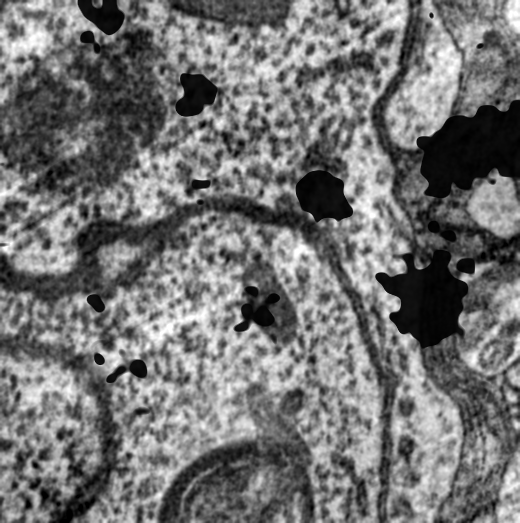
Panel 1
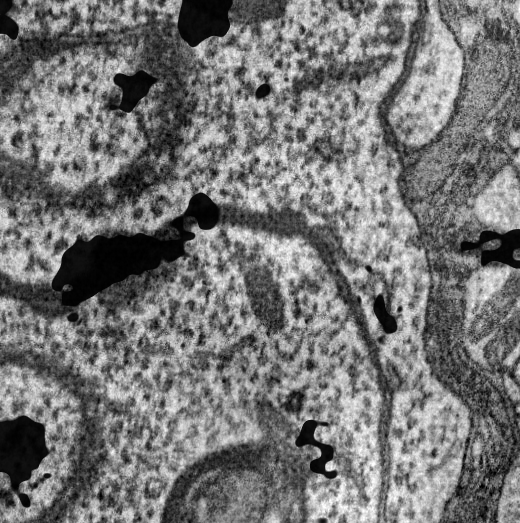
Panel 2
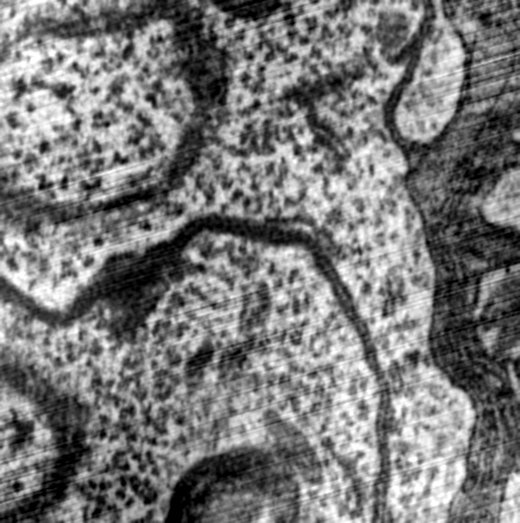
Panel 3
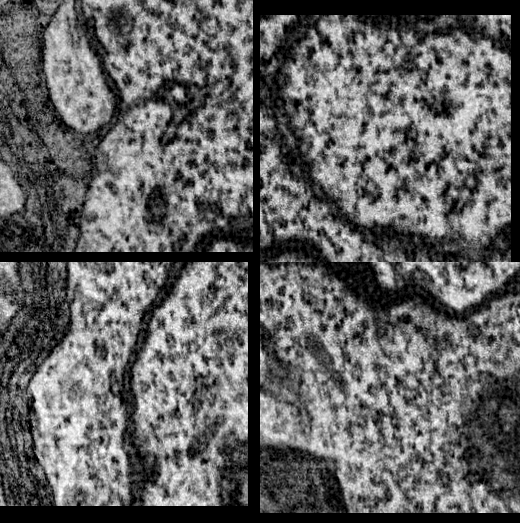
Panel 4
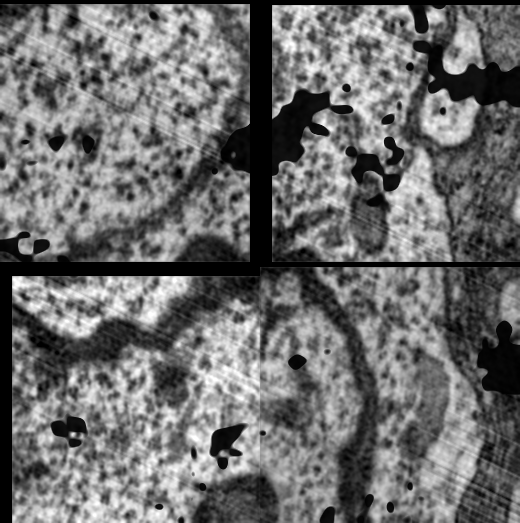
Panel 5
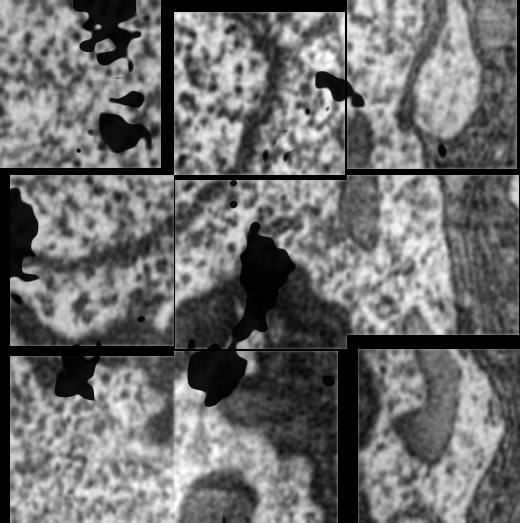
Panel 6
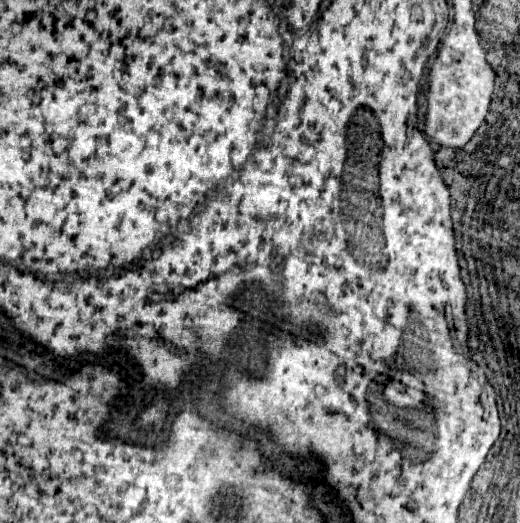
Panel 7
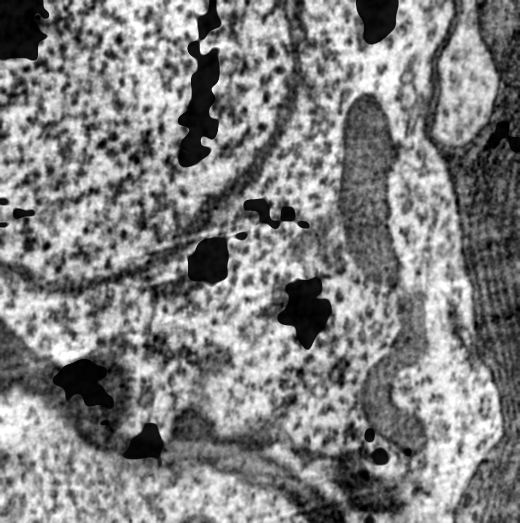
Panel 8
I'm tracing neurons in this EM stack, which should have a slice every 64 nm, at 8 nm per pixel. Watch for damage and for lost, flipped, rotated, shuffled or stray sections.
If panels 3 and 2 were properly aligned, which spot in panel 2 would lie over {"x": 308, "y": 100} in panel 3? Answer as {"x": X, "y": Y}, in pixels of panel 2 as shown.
{"x": 308, "y": 100}

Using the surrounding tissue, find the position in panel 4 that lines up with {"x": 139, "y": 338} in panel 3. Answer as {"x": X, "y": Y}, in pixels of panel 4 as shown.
{"x": 379, "y": 328}

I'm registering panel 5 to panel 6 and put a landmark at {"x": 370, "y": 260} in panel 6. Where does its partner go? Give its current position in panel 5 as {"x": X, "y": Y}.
{"x": 370, "y": 279}

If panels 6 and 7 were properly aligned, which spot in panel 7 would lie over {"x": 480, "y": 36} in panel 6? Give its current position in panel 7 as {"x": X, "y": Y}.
{"x": 483, "y": 42}

